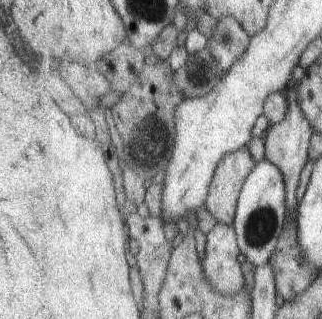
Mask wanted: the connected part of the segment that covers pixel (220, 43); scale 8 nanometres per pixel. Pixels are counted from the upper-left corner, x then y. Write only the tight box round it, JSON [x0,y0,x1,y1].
[211,16,253,71]

